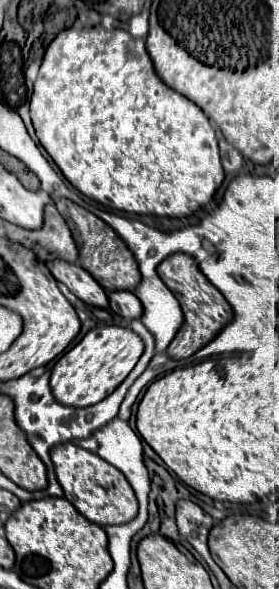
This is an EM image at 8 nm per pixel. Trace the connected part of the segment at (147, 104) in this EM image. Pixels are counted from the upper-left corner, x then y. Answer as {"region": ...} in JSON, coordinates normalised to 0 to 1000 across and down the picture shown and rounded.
{"region":[[[344,42],[323,49],[229,49],[229,53],[215,53],[158,90],[158,104],[143,110],[143,124],[136,124],[136,134],[122,141],[122,154],[108,165],[108,199],[115,199],[115,212],[122,212],[143,246],[194,270],[194,277],[208,280],[222,297],[308,334],[366,345],[387,355],[423,355],[423,358],[495,362],[495,365],[652,368],[652,365],[681,365],[710,351],[738,348],[767,334],[789,311],[803,307],[803,287],[796,287],[789,260],[781,260],[781,236],[767,229],[767,219],[760,219],[746,199],[717,188],[710,178],[695,178],[659,161],[616,154],[602,144],[588,144],[566,134],[566,127],[552,124],[552,110],[523,90],[516,66],[487,66],[444,49],[380,53],[373,46]]]}

